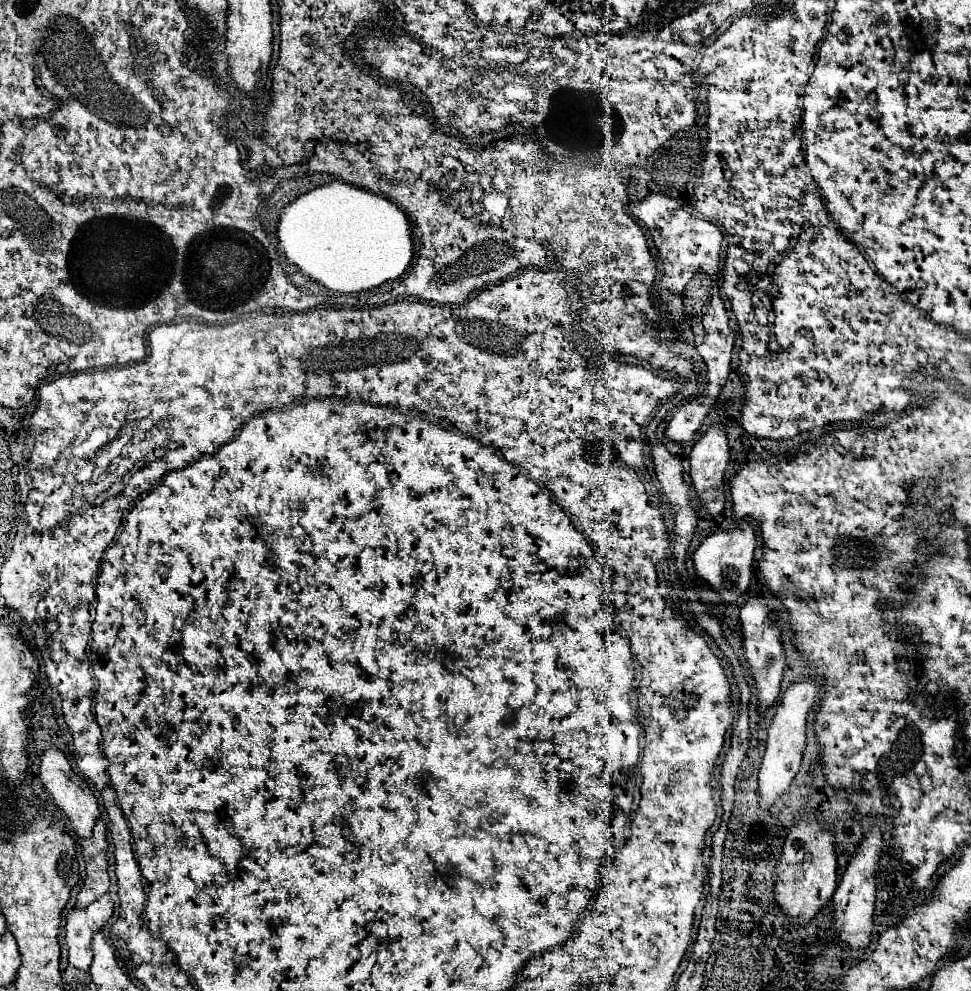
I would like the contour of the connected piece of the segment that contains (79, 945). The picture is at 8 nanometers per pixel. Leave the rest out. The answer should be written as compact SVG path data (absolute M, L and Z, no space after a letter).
M103 894L85 910L71 910L67 916L67 946L69 946L69 964L87 970L91 966L91 938L99 932L113 914L113 902L109 894Z

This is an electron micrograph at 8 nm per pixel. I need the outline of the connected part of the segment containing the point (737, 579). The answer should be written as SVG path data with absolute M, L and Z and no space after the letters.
M741 522L731 532L715 532L703 540L703 544L693 552L693 566L699 578L707 582L711 590L715 590L725 604L737 604L743 594L749 590L751 580L751 562L755 550L755 530L751 522Z

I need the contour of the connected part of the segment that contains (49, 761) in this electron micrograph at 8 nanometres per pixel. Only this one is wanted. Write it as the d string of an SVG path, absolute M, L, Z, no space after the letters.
M49 748L43 752L41 756L41 766L39 766L39 778L41 784L45 786L45 790L49 792L53 804L67 816L67 820L71 822L71 830L77 838L89 838L93 832L95 822L99 820L99 804L97 798L91 794L91 790L85 786L83 778L77 776L67 758L63 756L63 752L59 752L57 748Z

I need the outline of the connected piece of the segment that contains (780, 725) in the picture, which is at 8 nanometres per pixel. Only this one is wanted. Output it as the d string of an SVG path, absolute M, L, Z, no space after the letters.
M803 678L799 684L791 684L789 690L783 694L781 704L777 706L777 712L773 716L771 728L769 728L769 738L767 738L767 750L763 756L763 764L759 770L759 806L763 810L769 810L781 794L789 788L793 782L795 774L799 772L801 766L801 756L805 750L805 734L807 734L807 714L815 704L815 698L819 694L819 688L815 680Z

